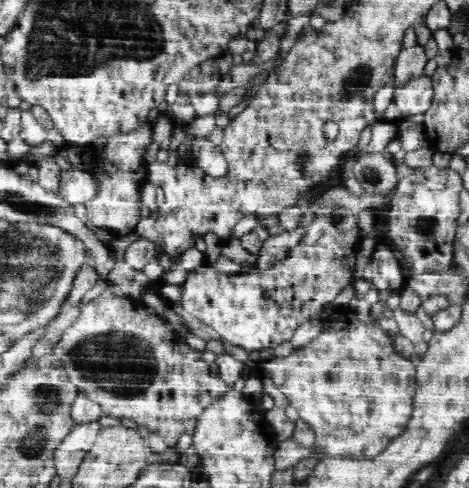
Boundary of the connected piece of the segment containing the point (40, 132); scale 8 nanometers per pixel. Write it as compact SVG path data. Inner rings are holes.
M20 110L22 129L19 137L30 146L39 146L50 143L55 149L75 145L71 143L67 134L59 129L59 126L45 126L41 124L31 110Z

